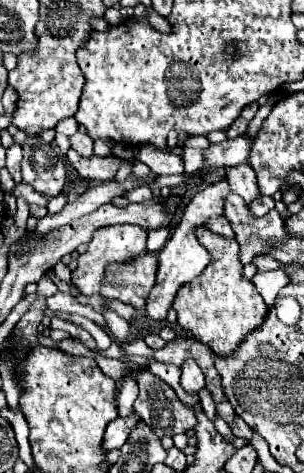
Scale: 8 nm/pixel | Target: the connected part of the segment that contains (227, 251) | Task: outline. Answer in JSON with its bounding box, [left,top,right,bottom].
[173,229,269,357]

